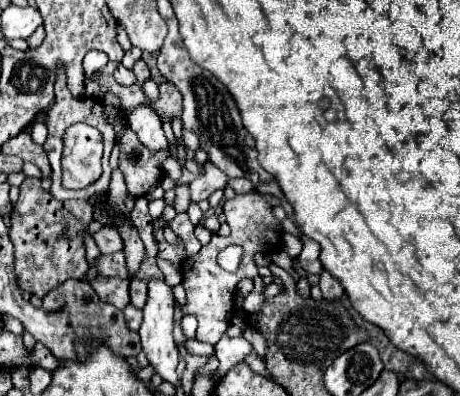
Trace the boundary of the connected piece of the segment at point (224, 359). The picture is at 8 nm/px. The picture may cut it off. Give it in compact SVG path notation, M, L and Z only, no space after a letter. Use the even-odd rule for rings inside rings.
M222 337L214 345L214 349L216 349L216 357L220 361L220 367L218 367L220 375L216 379L220 379L220 377L226 375L226 371L230 367L234 367L236 363L246 359L246 355L252 351L252 345L244 337L232 337L232 339L230 337Z

